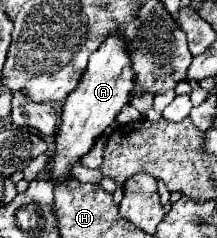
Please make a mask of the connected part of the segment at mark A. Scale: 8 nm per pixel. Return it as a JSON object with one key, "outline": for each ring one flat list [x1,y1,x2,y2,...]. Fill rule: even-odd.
{"outline":[[109,35,101,43,101,47,89,57,89,65,87,65,79,85,65,99,61,127,55,137,57,149,53,155,53,169,51,169,53,181,71,177,71,173,69,173,71,165,77,163,83,155,87,155,91,151,91,147,95,145,97,137,115,121,115,117,121,113,121,109,129,103,133,87,135,87,135,73,131,67,127,43,123,41,121,35]]}

